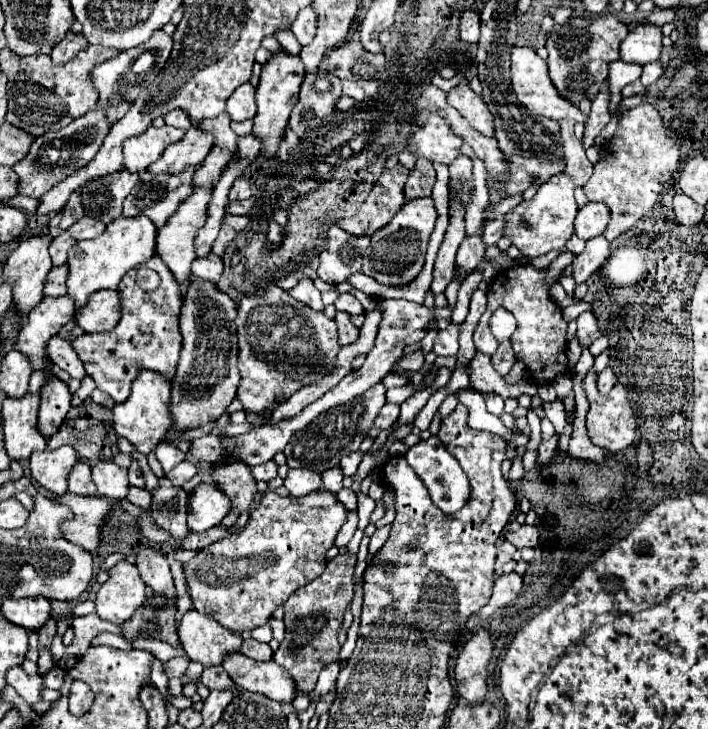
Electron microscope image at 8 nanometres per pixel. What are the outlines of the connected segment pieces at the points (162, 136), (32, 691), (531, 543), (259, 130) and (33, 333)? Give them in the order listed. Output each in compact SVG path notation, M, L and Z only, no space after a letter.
M150 126L146 132L128 138L124 142L124 168L130 172L144 172L162 156L162 150L166 150L166 146L182 140L182 134L184 132L178 128Z
M14 666L8 674L6 674L8 684L28 702L28 704L36 704L40 702L40 694L42 694L42 678L38 674L28 676L20 666Z
M524 524L516 532L506 532L504 538L508 542L512 542L518 550L522 550L522 548L534 548L538 544L538 528Z
M286 52L272 54L270 62L262 68L260 84L258 84L258 90L256 90L258 114L256 114L256 118L254 118L254 130L252 130L252 132L262 140L266 154L274 154L276 148L278 148L278 144L280 144L282 138L284 138L284 128L286 128L286 124L288 124L292 106L294 106L296 100L298 100L298 90L300 90L302 80L304 80L302 60L300 60L300 58L294 58L294 56L286 54Z
M44 298L44 302L28 314L28 322L22 324L14 348L28 356L34 370L48 370L46 344L74 318L74 314L76 310L70 298Z

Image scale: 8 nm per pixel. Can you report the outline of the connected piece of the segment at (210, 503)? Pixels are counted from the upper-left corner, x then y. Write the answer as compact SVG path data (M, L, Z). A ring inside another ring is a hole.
M198 484L190 496L188 528L192 532L204 532L218 526L230 512L230 500L214 484Z

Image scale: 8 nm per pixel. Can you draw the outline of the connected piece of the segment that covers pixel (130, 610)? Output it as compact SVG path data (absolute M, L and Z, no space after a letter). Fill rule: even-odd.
M118 562L110 568L110 578L96 594L96 612L102 620L124 624L146 602L146 584L138 568L128 562Z

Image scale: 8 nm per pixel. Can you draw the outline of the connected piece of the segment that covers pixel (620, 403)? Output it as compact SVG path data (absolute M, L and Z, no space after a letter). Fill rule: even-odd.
M590 370L586 374L582 384L584 384L584 390L586 390L588 400L590 400L590 412L588 412L586 428L588 428L588 436L590 436L592 444L604 446L610 452L618 452L618 450L628 448L634 442L634 438L636 438L636 418L634 418L634 412L632 412L632 408L628 404L626 388L618 384L606 396L600 396L598 390L596 390L596 372L594 370Z

